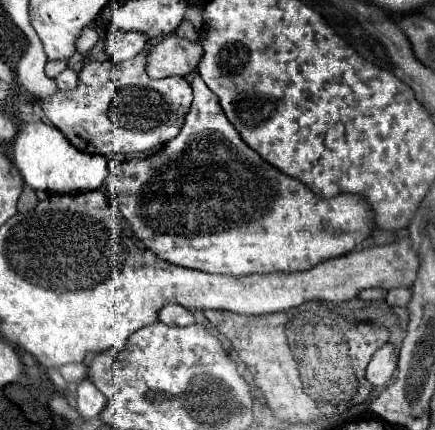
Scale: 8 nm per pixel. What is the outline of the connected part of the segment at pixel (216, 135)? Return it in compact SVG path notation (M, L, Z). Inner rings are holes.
M195 77L195 81L191 83L193 85L193 103L191 103L191 111L187 113L185 117L185 125L181 129L181 133L167 141L165 147L155 153L151 159L131 159L131 161L125 161L125 163L117 163L117 161L108 162L109 174L105 179L105 186L108 192L117 199L119 203L119 209L121 209L121 215L131 223L135 235L155 253L159 255L161 259L173 263L173 265L181 265L181 267L187 267L187 269L197 269L197 271L203 271L203 273L227 273L227 275L251 275L251 273L273 273L273 271L305 271L305 269L311 269L315 267L317 263L321 261L327 261L327 259L333 259L333 257L341 257L349 251L355 249L355 243L363 243L367 237L371 237L371 233L375 231L375 213L373 213L373 207L369 205L369 201L363 197L363 195L351 195L351 193L341 193L337 197L331 197L331 199L325 199L325 197L319 197L315 195L307 185L303 185L299 179L293 179L285 173L281 173L279 169L271 167L261 155L257 155L241 137L239 133L235 131L235 127L227 121L221 105L219 105L219 99L213 95L213 91L201 81L201 77Z

